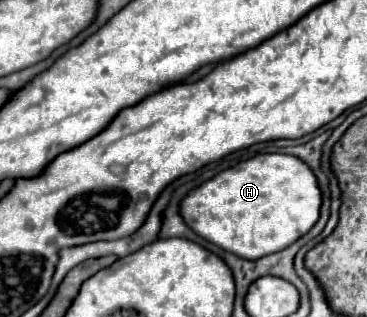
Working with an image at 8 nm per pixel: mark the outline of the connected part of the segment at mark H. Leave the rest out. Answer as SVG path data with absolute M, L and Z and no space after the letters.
M282 153L256 155L242 161L180 201L184 223L202 239L242 259L260 259L292 245L318 221L320 189L316 177L300 159Z

